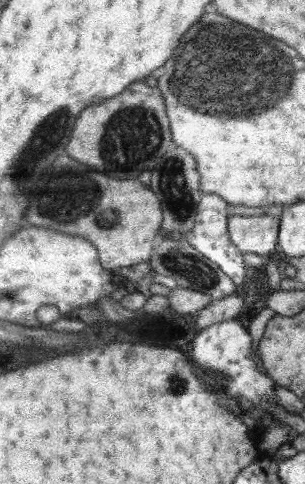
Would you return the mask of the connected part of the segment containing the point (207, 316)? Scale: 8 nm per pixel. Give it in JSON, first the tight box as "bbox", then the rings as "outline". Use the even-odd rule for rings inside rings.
{"bbox":[197,292,244,330],"outline":[[[232,292],[228,297],[212,300],[211,304],[201,309],[197,314],[197,325],[201,330],[220,321],[234,320],[244,305],[242,297]]]}

